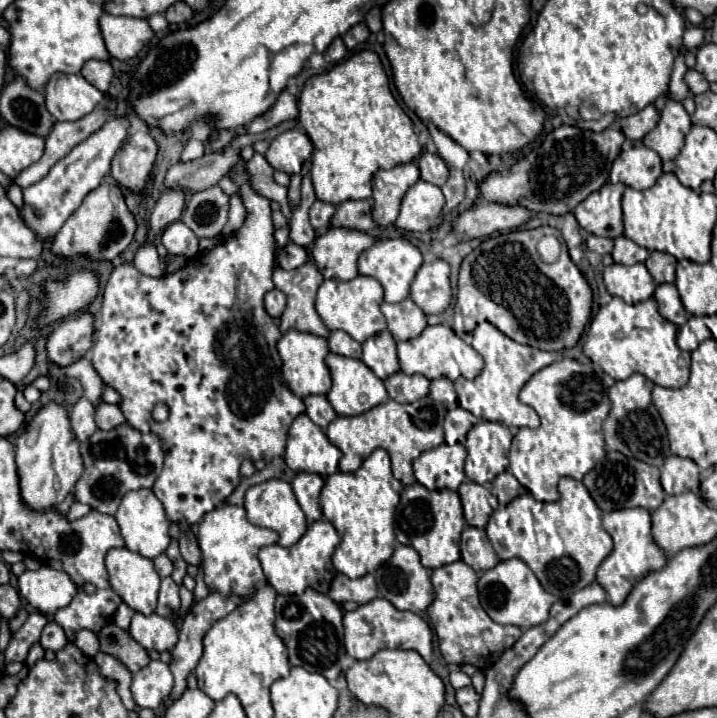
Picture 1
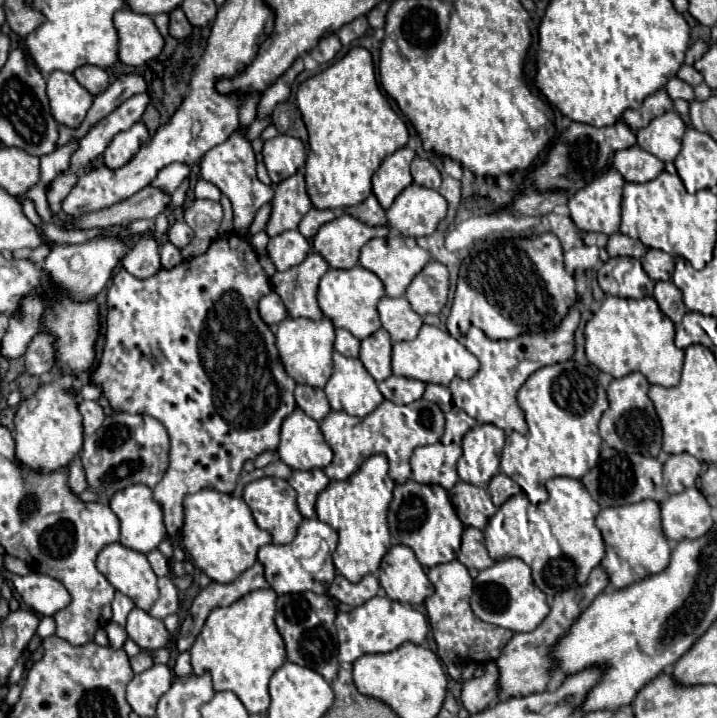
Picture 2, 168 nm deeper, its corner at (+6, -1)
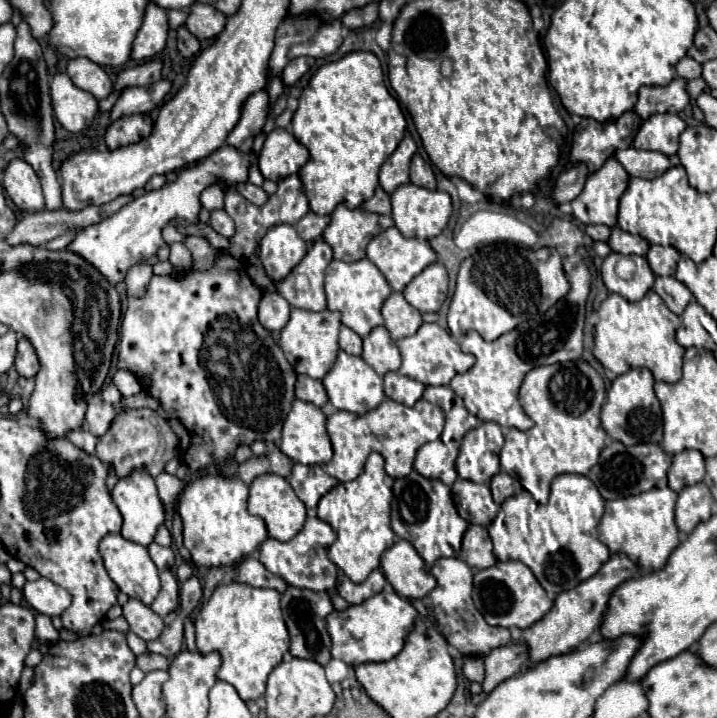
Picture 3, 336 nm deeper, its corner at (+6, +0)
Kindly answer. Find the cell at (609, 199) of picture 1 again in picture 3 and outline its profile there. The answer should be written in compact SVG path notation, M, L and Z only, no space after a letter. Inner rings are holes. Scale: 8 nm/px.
M608 158L602 168L592 172L584 184L584 190L578 198L572 200L572 214L576 220L582 224L606 224L606 226L616 226L616 216L618 216L618 200L628 188L630 176L626 174L624 166L616 158Z

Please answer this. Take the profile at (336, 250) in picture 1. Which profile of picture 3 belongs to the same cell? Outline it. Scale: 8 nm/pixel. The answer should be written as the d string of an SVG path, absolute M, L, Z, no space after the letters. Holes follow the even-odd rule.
M338 204L330 218L330 226L322 236L332 246L334 258L344 262L362 260L368 242L394 224L390 216L370 214L362 208L348 208L346 204Z

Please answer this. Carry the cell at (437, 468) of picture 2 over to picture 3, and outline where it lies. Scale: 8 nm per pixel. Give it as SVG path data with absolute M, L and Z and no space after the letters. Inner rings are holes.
M434 440L434 442L426 442L418 454L416 454L416 460L414 460L414 470L420 472L422 476L426 478L436 478L436 480L442 480L444 484L452 484L458 474L456 474L455 462L458 457L460 448L458 452L450 452L450 446L446 446L446 443L442 440Z

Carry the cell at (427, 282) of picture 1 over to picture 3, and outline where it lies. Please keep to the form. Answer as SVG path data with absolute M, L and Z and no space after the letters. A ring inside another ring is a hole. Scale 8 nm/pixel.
M440 262L426 266L406 288L404 298L420 312L438 312L448 294L448 274Z

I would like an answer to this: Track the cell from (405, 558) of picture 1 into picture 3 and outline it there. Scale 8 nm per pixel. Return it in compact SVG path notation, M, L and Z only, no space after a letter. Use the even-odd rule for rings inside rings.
M398 540L382 554L382 572L404 598L422 598L436 586L436 578L426 570L424 560L406 540Z

